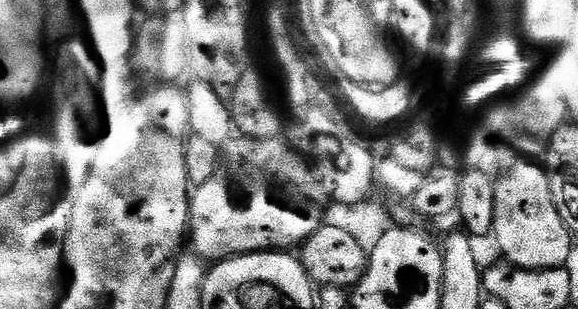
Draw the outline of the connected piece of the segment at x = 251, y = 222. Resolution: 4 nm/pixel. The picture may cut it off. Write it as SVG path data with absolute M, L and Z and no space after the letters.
M242 133L242 134L246 134L246 135L242 135L242 136L240 136L240 137L239 137L239 139L237 139L237 137L231 137L231 138L229 138L229 139L227 139L227 140L226 140L226 142L225 142L225 144L224 144L224 146L223 146L223 147L222 147L222 148L221 148L221 151L220 151L220 166L219 166L219 168L218 168L218 171L217 171L217 172L216 172L216 173L215 173L215 175L213 175L213 176L212 176L212 177L208 177L208 181L204 181L204 182L203 182L203 183L200 183L200 184L197 184L197 186L195 186L195 187L194 187L194 188L193 188L193 191L192 191L192 194L191 194L191 196L190 196L190 225L189 225L189 228L188 228L188 239L189 239L189 242L191 242L191 241L192 241L192 242L194 242L194 247L192 247L192 251L193 251L193 254L195 254L195 255L200 255L200 256L202 256L202 258L203 258L203 260L206 260L206 261L221 261L221 260L224 260L224 259L228 259L228 258L231 258L231 257L233 257L233 256L236 256L236 255L249 255L249 254L250 254L250 252L252 252L252 251L264 251L264 250L267 250L267 249L270 249L270 248L273 248L273 247L274 247L274 246L275 246L275 245L286 245L286 244L282 244L282 243L295 243L295 245L301 245L301 244L303 244L303 243L305 243L305 242L306 242L306 239L307 239L307 238L308 238L308 236L309 236L309 235L310 235L310 234L312 234L312 233L313 233L313 232L314 232L314 231L315 231L315 230L316 230L316 229L317 229L317 227L321 227L321 226L323 226L323 223L324 223L324 218L323 218L323 219L322 219L322 206L324 206L324 205L325 205L325 203L326 203L326 195L327 195L327 192L326 192L326 191L325 191L325 190L324 190L324 187L323 187L323 184L322 184L322 183L321 183L321 182L320 182L320 179L319 179L319 183L320 183L320 184L318 184L318 179L317 179L317 177L316 177L316 176L314 176L314 171L313 171L313 169L312 169L312 168L310 168L310 167L309 167L309 165L308 165L308 164L306 164L306 163L305 163L305 161L304 161L304 160L302 160L302 159L301 159L301 157L300 157L300 156L298 156L298 155L297 155L297 153L296 153L296 152L294 152L294 151L293 151L293 149L292 149L292 148L290 148L290 147L289 147L289 145L288 145L288 144L286 144L286 143L281 143L281 141L280 141L280 140L278 140L278 139L266 139L266 138L270 138L270 137L255 137L255 136L254 136L254 135L253 135L253 134L250 134L250 133Z

